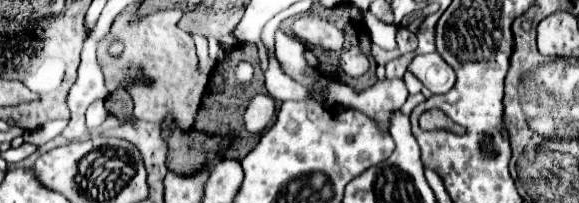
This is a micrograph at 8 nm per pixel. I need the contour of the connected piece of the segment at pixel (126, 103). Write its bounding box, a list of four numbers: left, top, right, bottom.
[105,90,133,118]

